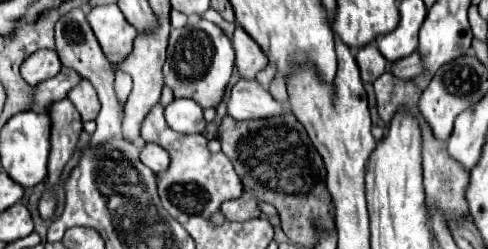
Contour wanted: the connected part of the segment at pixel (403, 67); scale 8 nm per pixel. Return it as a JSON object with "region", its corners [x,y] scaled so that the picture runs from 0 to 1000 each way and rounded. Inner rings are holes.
{"region":[[[844,209],[840,225],[803,249],[799,257],[799,297],[807,297],[811,313],[824,313],[824,321],[844,321],[844,313],[861,305],[865,297],[861,217],[857,209]]]}

